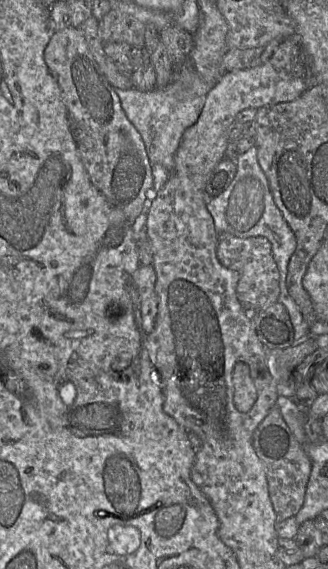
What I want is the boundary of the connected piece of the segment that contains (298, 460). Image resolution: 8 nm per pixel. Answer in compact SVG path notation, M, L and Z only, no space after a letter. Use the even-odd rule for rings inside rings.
M277 405L269 411L255 429L252 446L265 469L269 497L276 515L276 522L295 517L304 502L312 464L302 444L297 441L285 423Z

